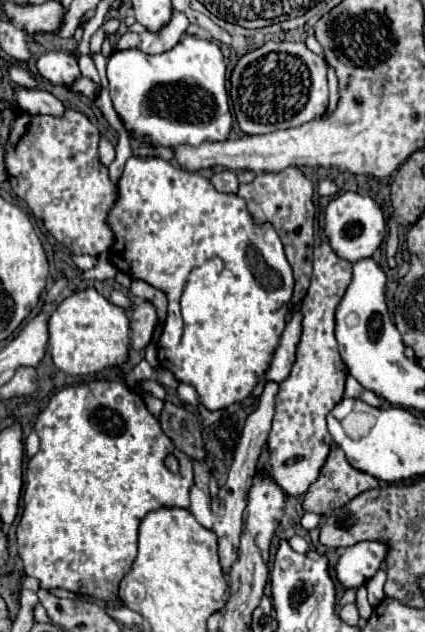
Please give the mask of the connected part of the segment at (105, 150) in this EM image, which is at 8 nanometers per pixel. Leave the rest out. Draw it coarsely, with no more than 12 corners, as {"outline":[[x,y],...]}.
{"outline":[[100,139],[100,161],[106,167],[114,161],[114,145]]}

